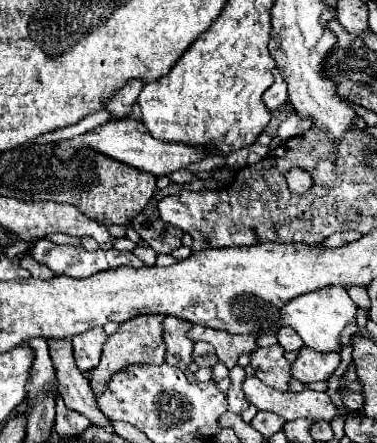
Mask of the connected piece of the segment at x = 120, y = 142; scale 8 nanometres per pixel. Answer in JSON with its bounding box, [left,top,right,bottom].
[55,117,213,177]

